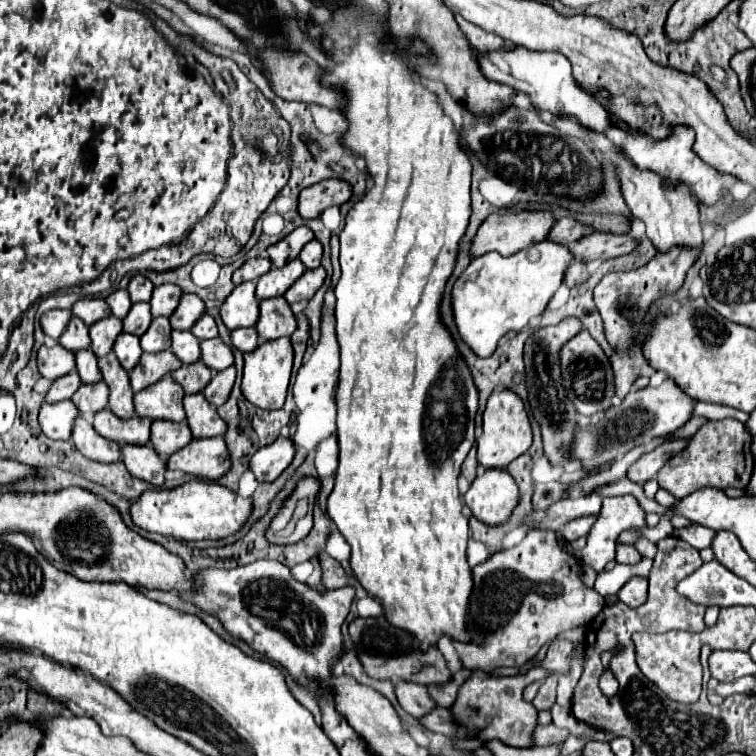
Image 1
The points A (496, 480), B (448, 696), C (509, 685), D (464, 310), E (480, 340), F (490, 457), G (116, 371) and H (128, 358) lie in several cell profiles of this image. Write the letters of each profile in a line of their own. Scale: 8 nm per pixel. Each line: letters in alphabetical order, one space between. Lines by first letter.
A
B
C
D E
F
G
H

